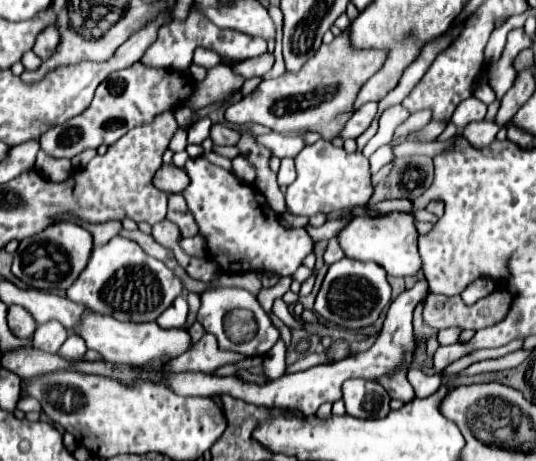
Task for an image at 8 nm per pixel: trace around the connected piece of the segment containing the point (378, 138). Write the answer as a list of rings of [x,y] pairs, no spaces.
[[[392,105],[392,107],[388,107],[382,115],[380,115],[380,119],[378,119],[378,131],[376,131],[376,135],[368,141],[368,145],[364,147],[364,155],[366,157],[370,157],[380,145],[384,145],[384,143],[390,143],[392,141],[392,135],[394,135],[394,129],[408,117],[410,113],[406,113],[400,105]]]

